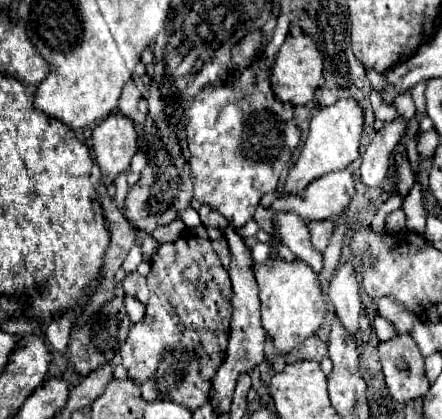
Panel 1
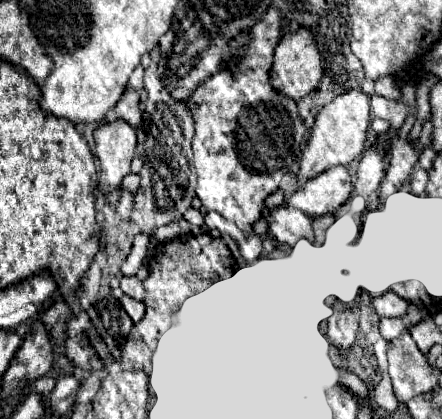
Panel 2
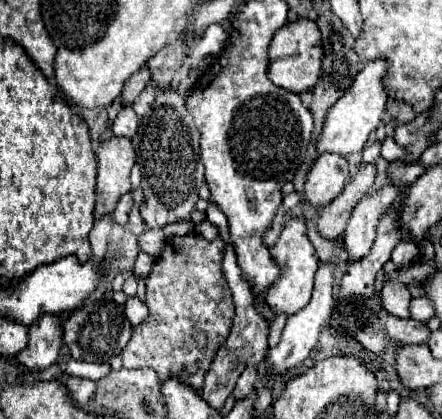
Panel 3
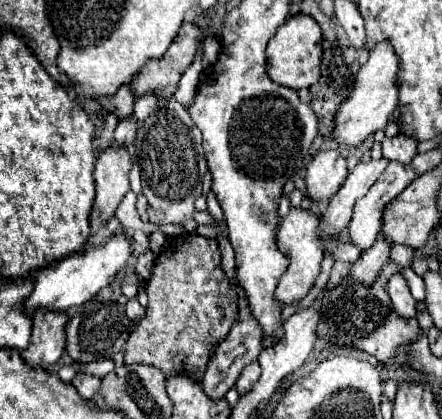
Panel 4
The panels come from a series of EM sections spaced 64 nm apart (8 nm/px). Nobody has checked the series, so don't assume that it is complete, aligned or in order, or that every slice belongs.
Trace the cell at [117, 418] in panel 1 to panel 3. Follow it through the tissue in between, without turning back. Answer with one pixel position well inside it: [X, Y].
[136, 394]

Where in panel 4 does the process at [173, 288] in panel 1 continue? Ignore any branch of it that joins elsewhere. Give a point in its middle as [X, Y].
[192, 307]

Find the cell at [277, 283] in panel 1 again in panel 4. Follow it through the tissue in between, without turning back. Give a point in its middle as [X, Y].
[298, 239]

